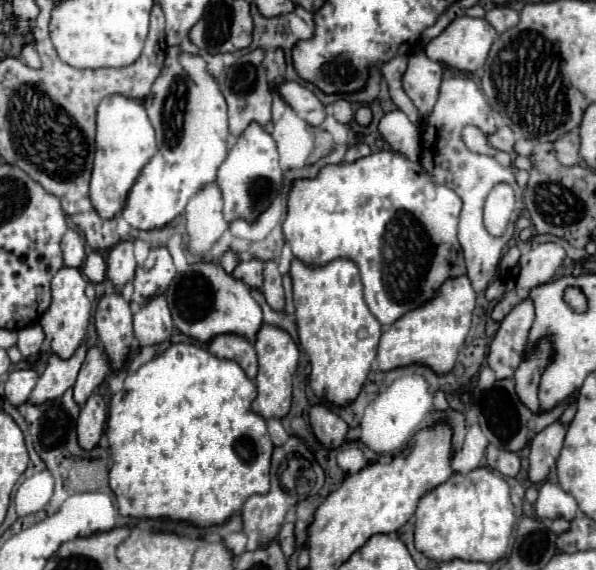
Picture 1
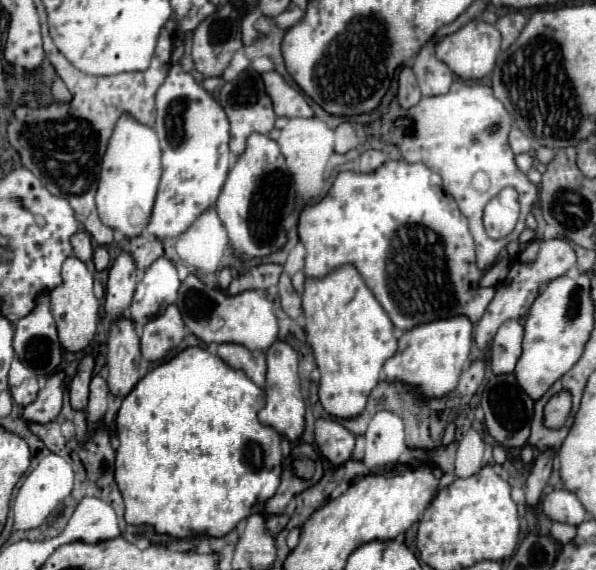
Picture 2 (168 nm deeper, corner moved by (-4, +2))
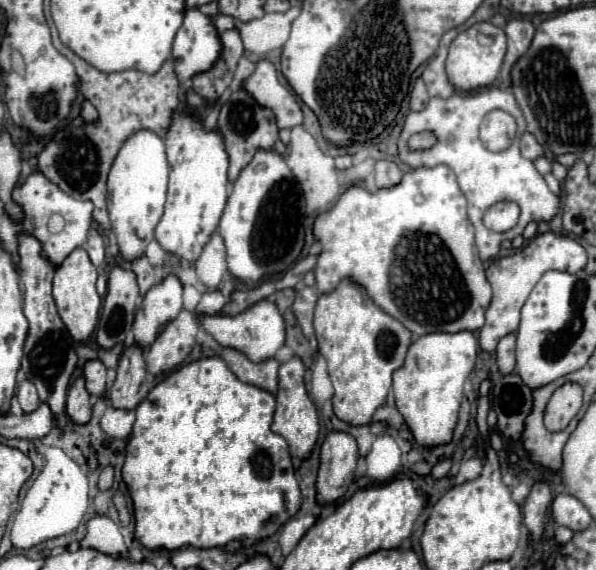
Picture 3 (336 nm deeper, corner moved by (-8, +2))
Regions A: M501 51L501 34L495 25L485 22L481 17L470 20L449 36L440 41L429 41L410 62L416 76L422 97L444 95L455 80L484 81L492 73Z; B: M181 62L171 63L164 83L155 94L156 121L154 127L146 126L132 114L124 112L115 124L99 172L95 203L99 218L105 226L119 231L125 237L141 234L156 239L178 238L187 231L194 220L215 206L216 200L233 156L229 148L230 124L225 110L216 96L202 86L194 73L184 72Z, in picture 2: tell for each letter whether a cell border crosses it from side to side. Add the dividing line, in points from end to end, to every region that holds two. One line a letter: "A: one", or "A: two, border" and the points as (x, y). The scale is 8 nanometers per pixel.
A: two, border (436, 42), (434, 44), (434, 54), (451, 69), (456, 79)
B: two, border (153, 127), (160, 146), (161, 173), (149, 220), (143, 231), (144, 233)

